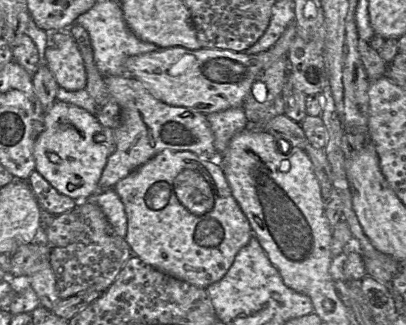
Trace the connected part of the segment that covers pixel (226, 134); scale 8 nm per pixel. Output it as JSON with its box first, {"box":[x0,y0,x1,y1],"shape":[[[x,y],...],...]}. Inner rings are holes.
{"box":[206,106,247,158],"shape":[[[243,106],[209,113],[206,115],[214,134],[214,145],[217,154],[222,158],[231,139],[239,132],[247,129],[247,119]]]}

